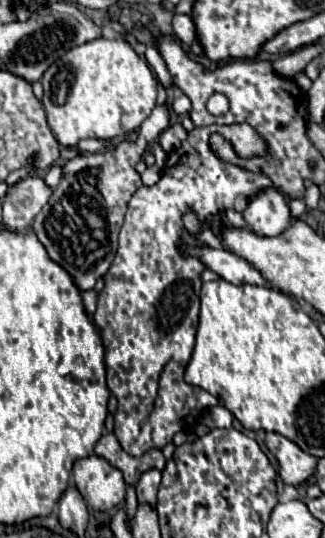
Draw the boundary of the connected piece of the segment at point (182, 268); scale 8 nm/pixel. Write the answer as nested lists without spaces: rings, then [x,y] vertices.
[[[245,123],[195,127],[183,145],[169,153],[159,183],[141,187],[131,197],[119,235],[119,249],[111,269],[103,277],[105,287],[99,293],[97,311],[93,313],[93,323],[101,331],[105,345],[107,387],[117,397],[113,433],[121,447],[133,457],[145,455],[145,447],[141,447],[137,439],[141,439],[141,427],[145,427],[153,403],[157,403],[157,379],[161,379],[165,363],[169,363],[177,351],[193,351],[195,347],[201,291],[199,275],[205,267],[199,259],[183,259],[177,251],[179,235],[183,235],[185,243],[199,245],[181,223],[183,211],[193,209],[201,221],[225,209],[243,211],[251,195],[271,185],[267,175],[245,171],[217,157],[209,145],[209,137],[214,133],[231,141],[241,157],[265,153],[265,141]]]

